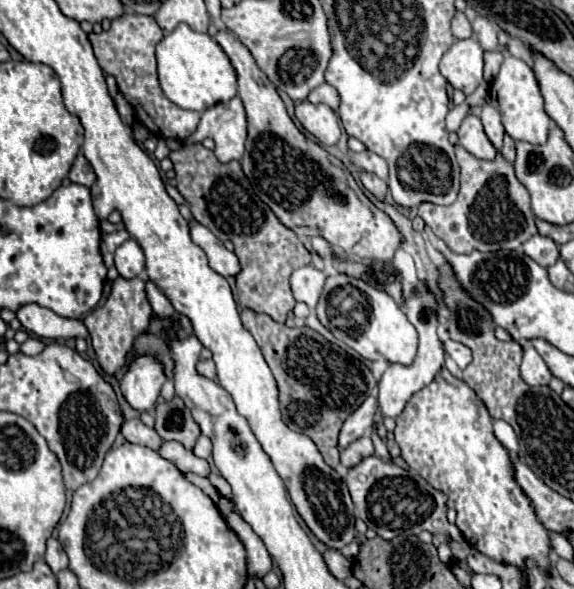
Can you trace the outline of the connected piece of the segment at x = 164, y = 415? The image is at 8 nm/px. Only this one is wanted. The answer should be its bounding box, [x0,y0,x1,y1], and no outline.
[155,396,201,450]

